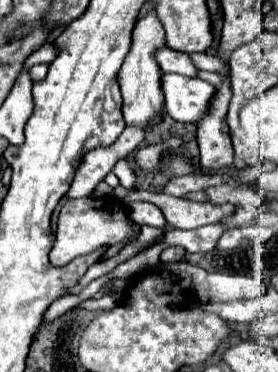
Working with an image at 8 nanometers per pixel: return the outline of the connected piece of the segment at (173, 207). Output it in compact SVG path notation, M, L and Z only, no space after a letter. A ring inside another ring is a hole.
M122 186L114 188L114 196L124 204L130 204L134 200L146 200L146 202L156 204L164 212L168 226L180 228L180 230L194 230L206 224L216 224L234 212L230 204L226 206L214 206L210 202L196 204L196 202L188 202L184 198L176 198L170 194L162 194L162 192L126 190Z

